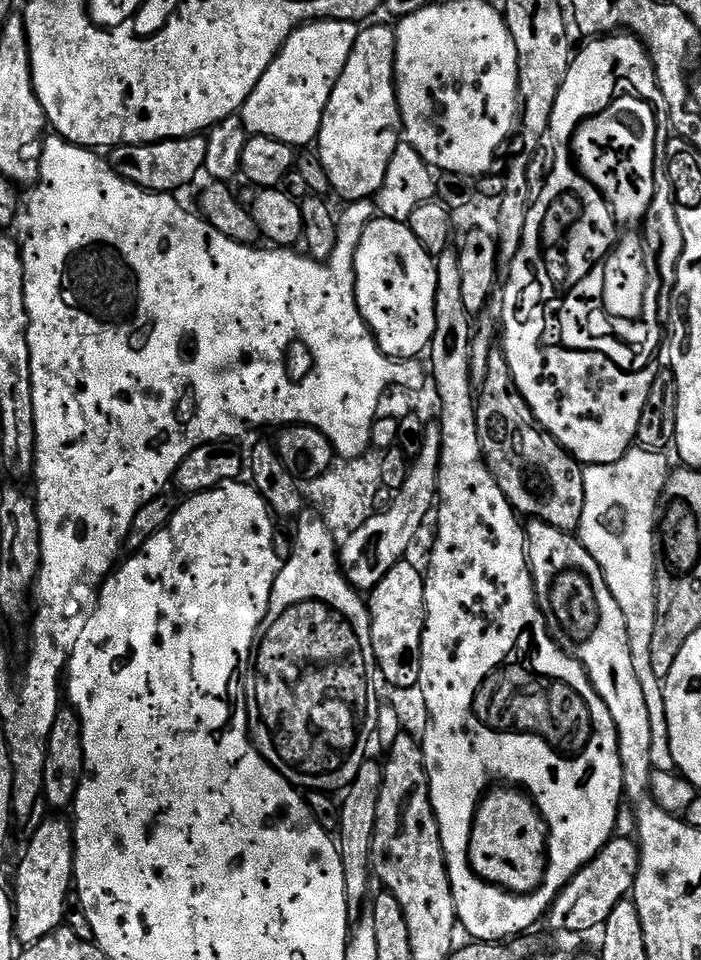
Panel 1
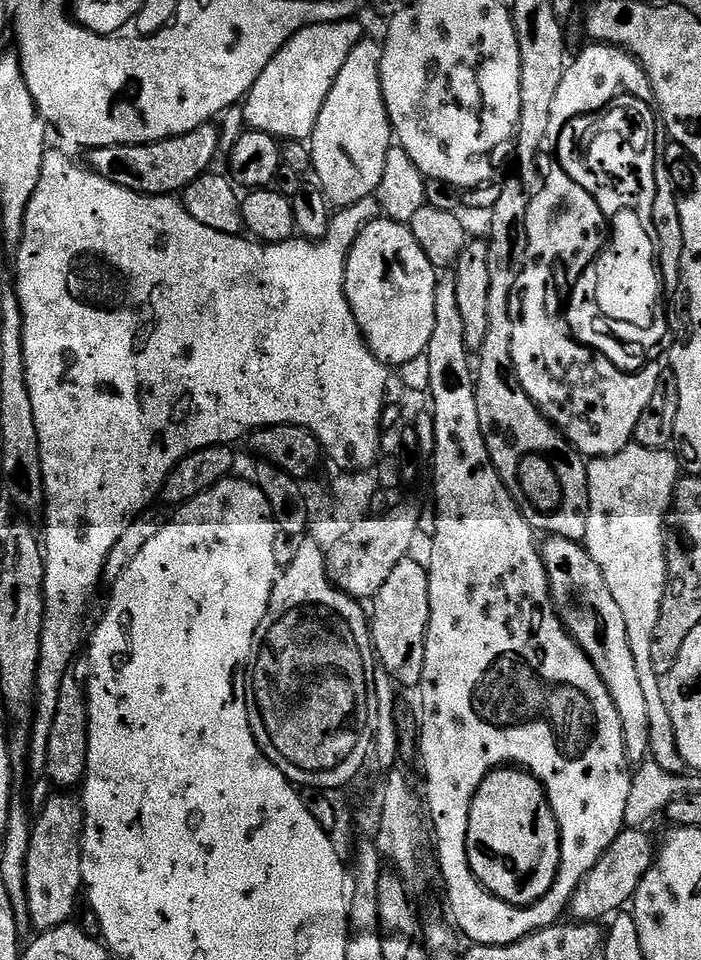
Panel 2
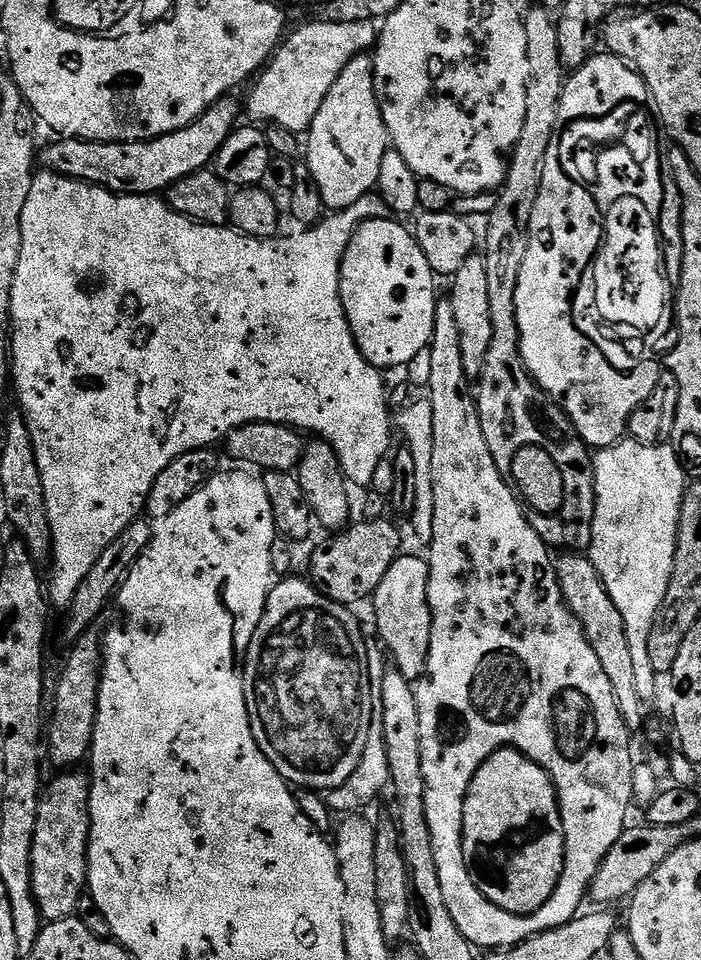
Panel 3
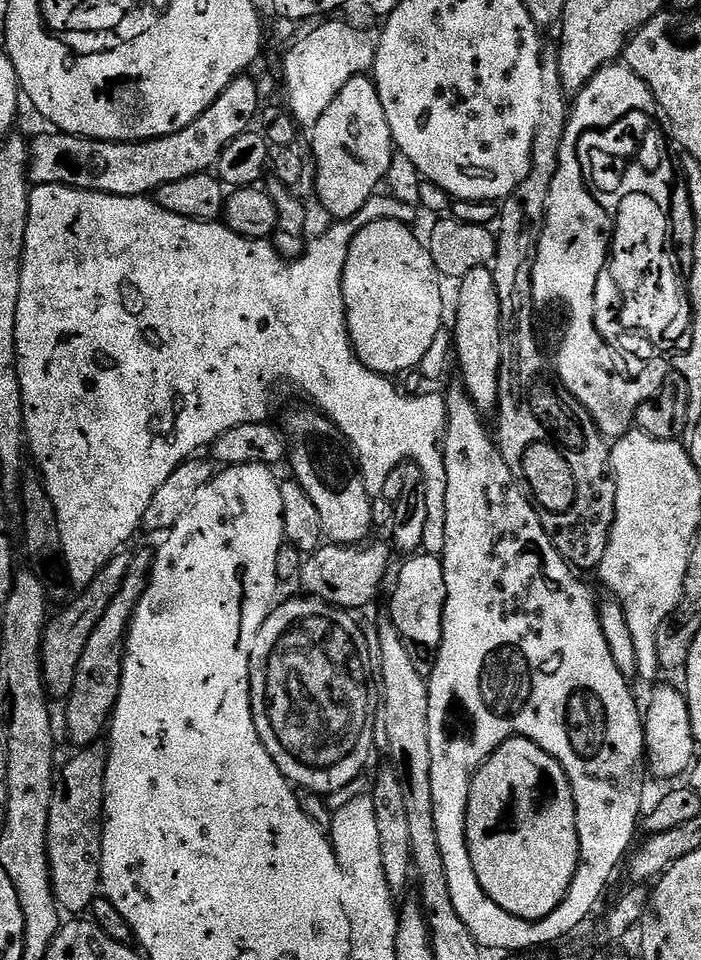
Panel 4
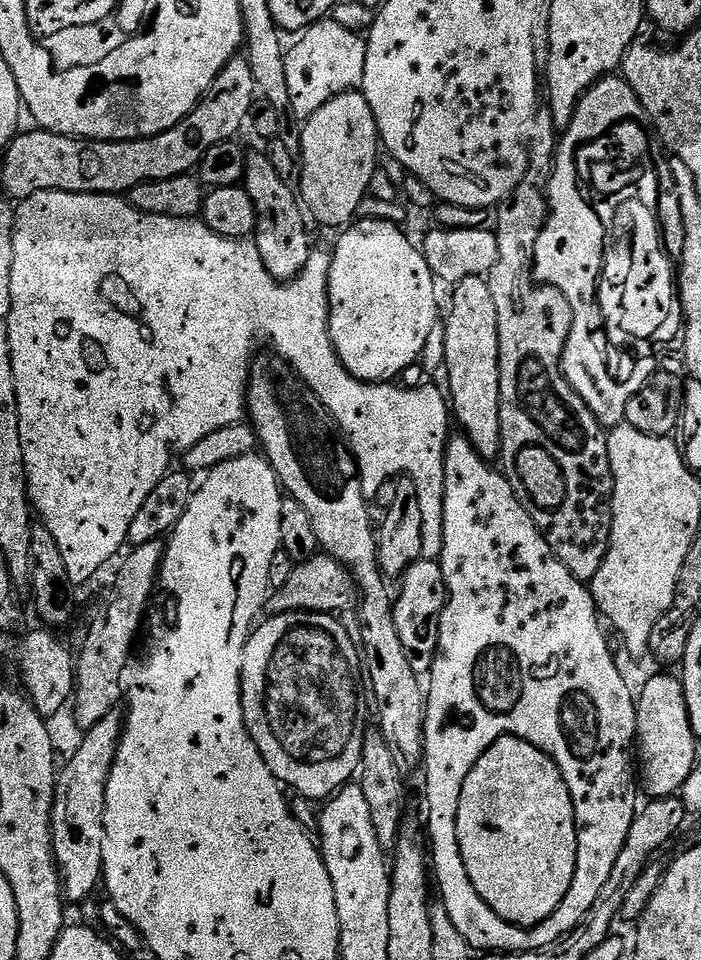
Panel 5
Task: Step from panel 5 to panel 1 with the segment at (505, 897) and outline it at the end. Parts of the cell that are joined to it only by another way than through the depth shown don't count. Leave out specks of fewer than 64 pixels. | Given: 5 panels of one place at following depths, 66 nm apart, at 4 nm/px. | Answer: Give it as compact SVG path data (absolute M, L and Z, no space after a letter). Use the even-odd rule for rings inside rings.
M496 786L476 805L468 857L472 869L509 892L532 892L548 865L548 827L527 792L516 786Z

